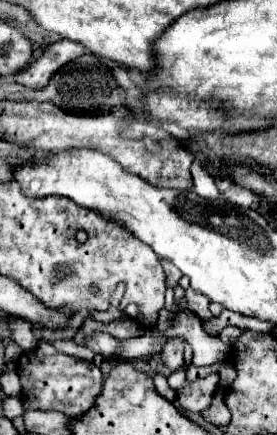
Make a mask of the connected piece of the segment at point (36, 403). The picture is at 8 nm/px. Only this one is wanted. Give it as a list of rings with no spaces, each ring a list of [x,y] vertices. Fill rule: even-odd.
[[[40,340],[38,348],[20,356],[18,374],[26,410],[60,410],[66,416],[82,416],[90,406],[94,406],[104,384],[104,376],[94,362],[62,354],[46,340]]]

